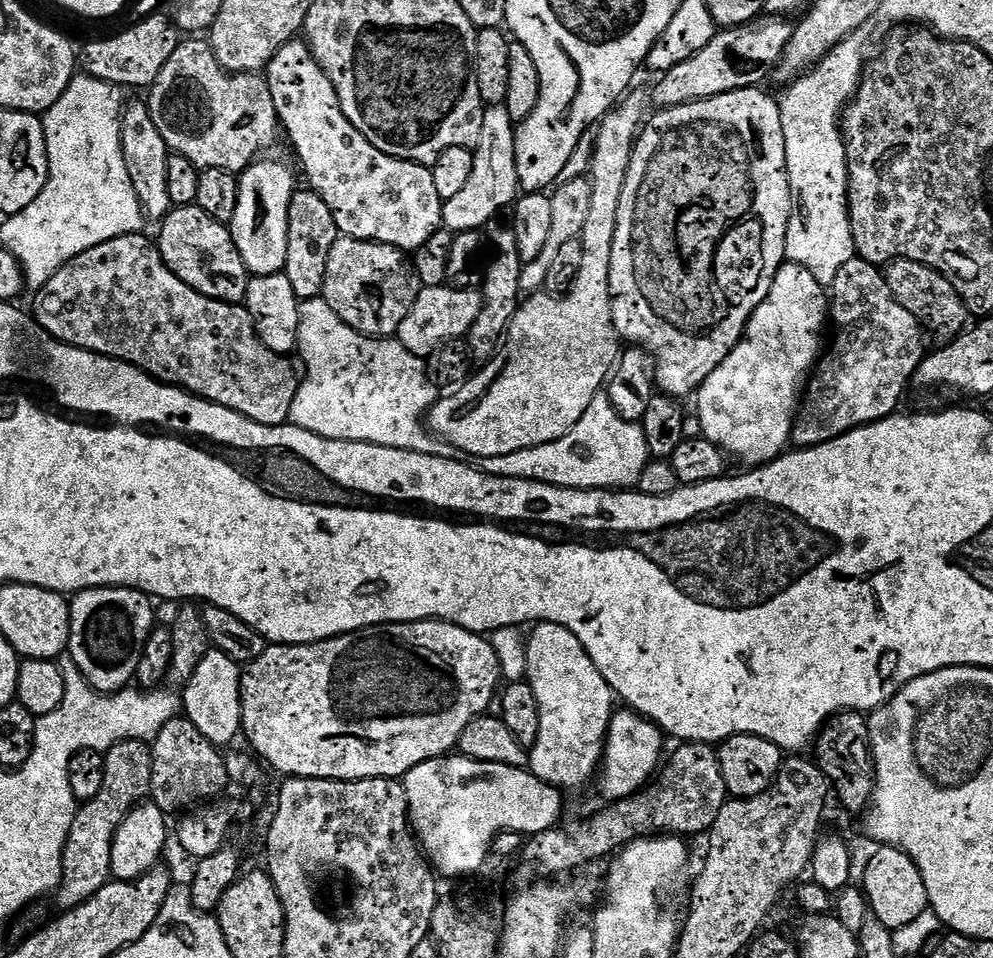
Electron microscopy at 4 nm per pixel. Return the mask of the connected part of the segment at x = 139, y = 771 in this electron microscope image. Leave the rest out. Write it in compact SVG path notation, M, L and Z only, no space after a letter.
M123 740L104 752L102 790L92 800L77 807L74 826L64 847L64 873L54 897L61 909L76 908L86 902L112 876L112 843L114 834L130 809L149 799L152 790L152 750L143 740Z

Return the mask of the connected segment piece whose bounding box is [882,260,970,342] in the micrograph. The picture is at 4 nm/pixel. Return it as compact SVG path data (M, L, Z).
M892 260L883 265L884 284L890 294L920 324L925 333L928 332L936 342L955 340L964 331L970 320L968 307L960 301L960 295L950 286L950 282L938 270L930 266L922 266L922 262L913 260Z

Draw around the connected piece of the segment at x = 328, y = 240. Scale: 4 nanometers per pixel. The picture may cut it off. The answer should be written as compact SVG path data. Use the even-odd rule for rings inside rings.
M298 190L290 198L288 210L288 233L286 234L286 266L284 273L290 278L290 286L294 286L294 294L298 301L315 300L324 289L326 258L338 239L334 214L330 214L330 206L322 202L322 198L311 190Z

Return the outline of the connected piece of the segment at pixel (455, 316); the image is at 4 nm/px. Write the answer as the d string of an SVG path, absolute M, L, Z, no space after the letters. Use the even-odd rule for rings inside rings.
M421 287L415 293L412 304L408 307L408 312L402 318L398 326L395 339L410 354L427 357L434 348L439 348L441 344L456 342L459 336L464 337L471 331L472 323L476 321L477 314L482 307L481 295L474 290L466 288L425 288Z

